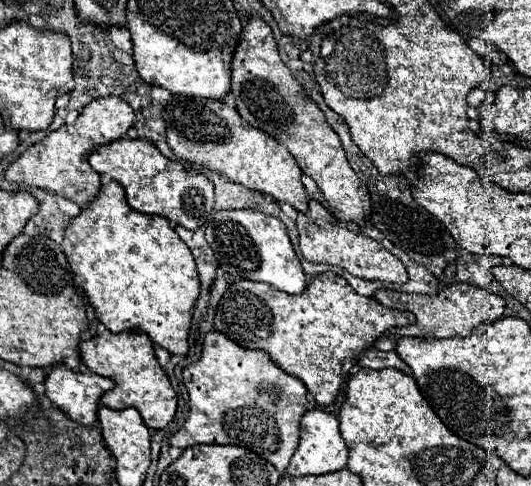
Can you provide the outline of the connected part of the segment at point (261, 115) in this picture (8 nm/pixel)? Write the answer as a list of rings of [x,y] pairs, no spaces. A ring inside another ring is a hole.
[[[251,18],[247,22],[231,64],[231,76],[231,92],[237,100],[237,110],[243,120],[267,132],[291,152],[303,174],[311,176],[317,182],[331,212],[343,224],[365,222],[373,212],[367,186],[349,166],[341,146],[341,138],[327,124],[321,108],[303,90],[291,70],[281,62],[273,32],[263,20]]]

